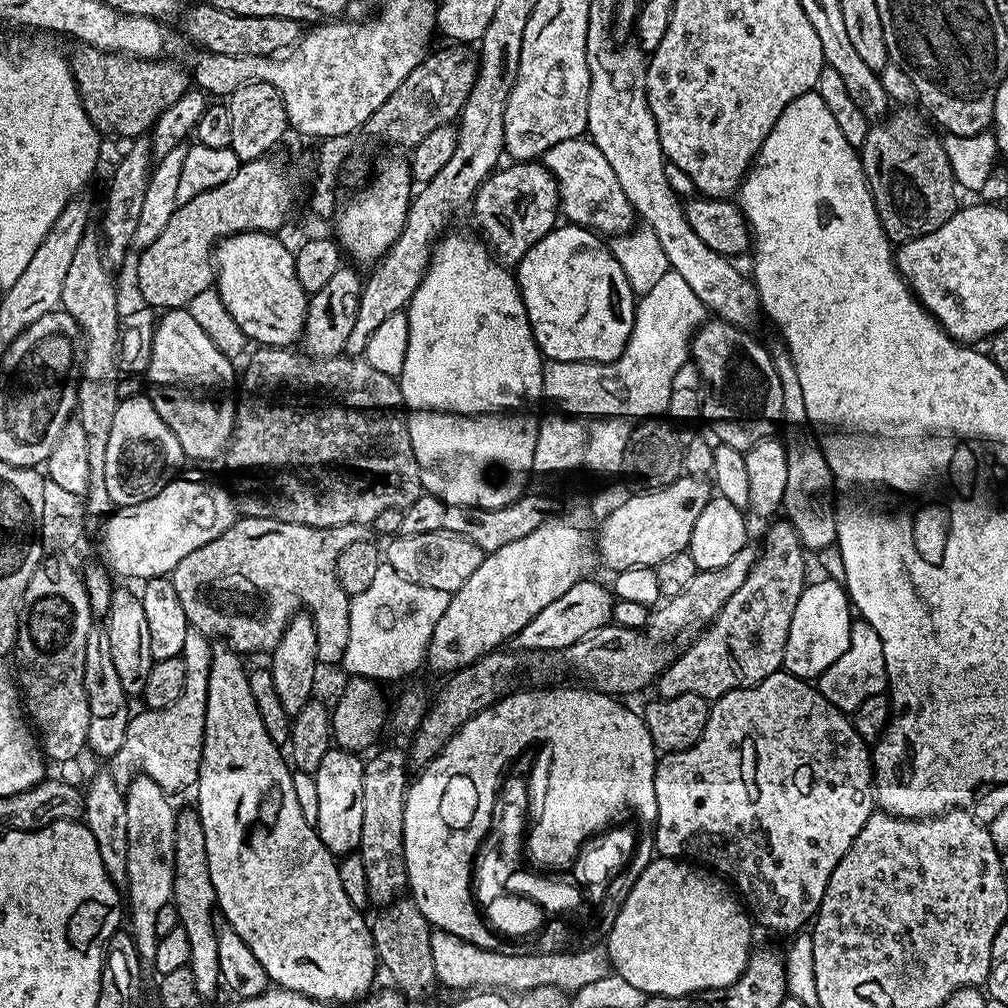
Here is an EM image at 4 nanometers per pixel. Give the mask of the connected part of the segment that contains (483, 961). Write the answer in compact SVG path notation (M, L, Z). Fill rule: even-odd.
M433 929L431 934L432 956L435 960L435 972L439 983L450 988L468 988L464 990L506 990L521 994L538 986L554 986L568 994L588 984L611 975L612 967L605 945L595 944L588 948L557 950L555 952L535 952L534 954L506 954L490 951L466 943L456 935Z

